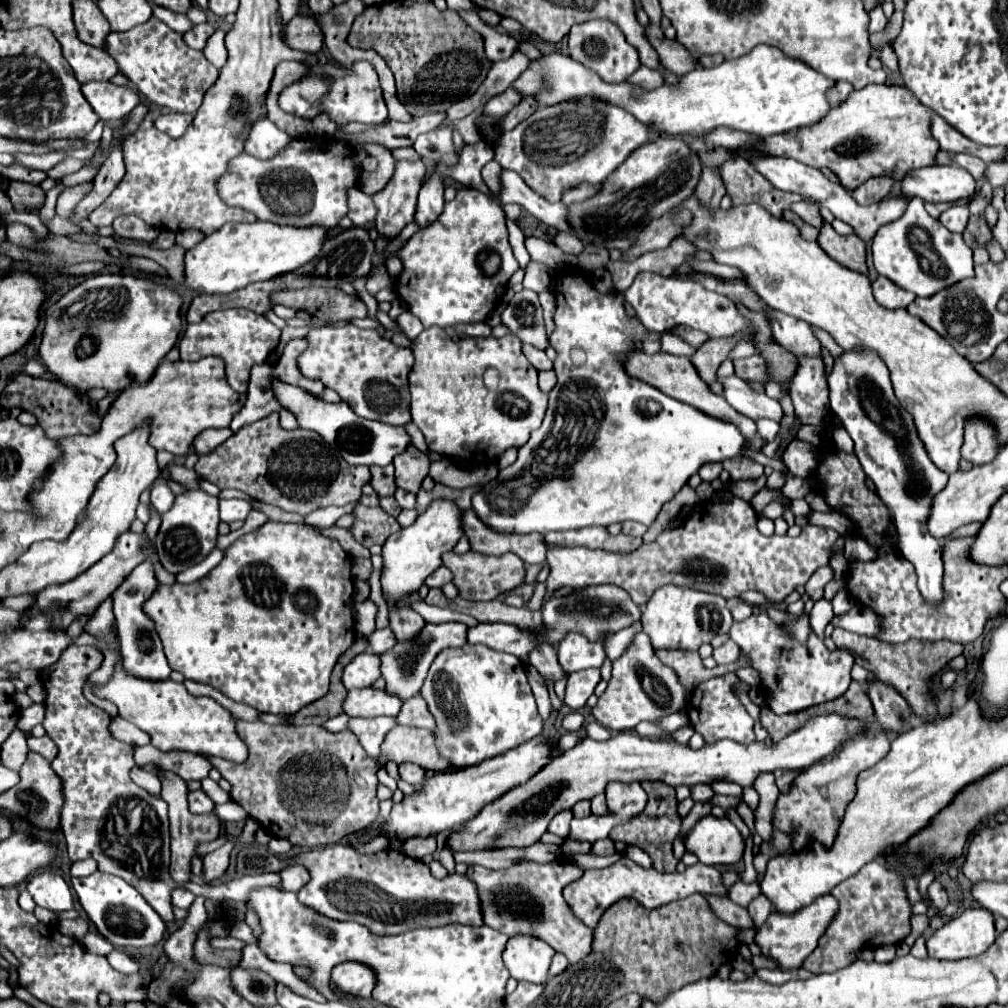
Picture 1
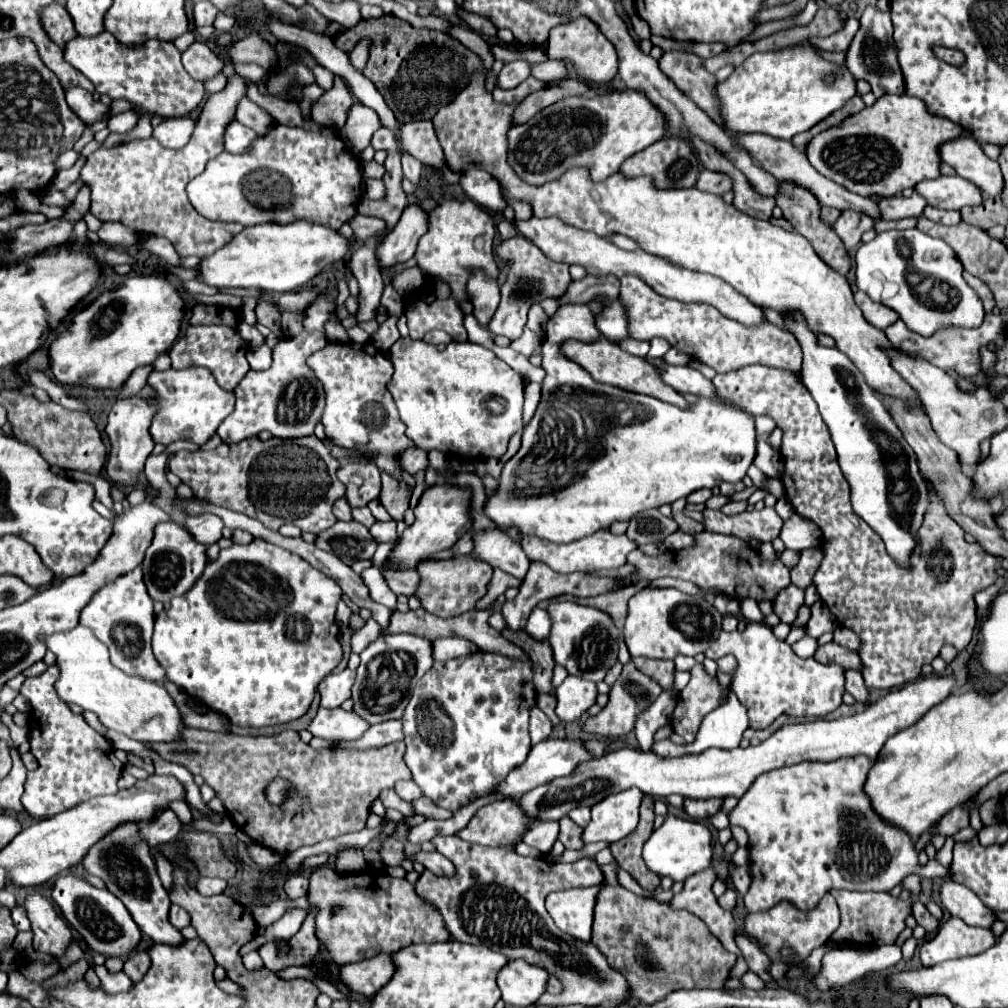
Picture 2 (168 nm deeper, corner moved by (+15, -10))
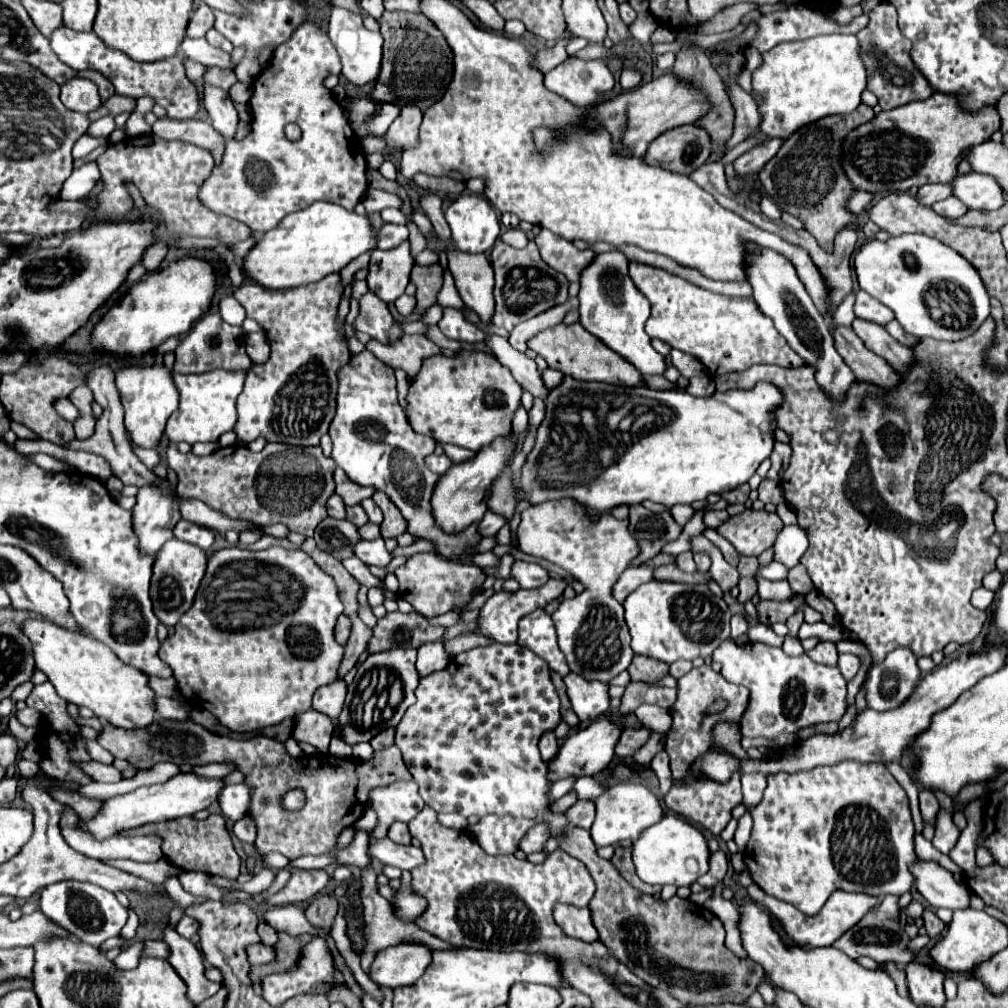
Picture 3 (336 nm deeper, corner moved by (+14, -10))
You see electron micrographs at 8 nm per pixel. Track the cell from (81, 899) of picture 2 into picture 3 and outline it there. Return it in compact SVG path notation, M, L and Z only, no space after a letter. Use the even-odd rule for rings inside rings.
M59 881L47 885L41 891L39 907L45 917L49 917L57 925L79 937L83 943L89 943L93 947L101 945L109 937L117 937L121 927L127 923L127 909L117 901L111 891L83 881Z

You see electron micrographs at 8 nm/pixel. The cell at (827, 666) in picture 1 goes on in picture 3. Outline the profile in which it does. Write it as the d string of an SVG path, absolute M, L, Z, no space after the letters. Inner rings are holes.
M725 639L713 653L713 661L721 663L721 675L729 683L737 683L749 689L749 703L741 717L743 737L767 737L771 741L771 751L781 751L793 747L797 741L797 731L807 725L839 721L847 709L847 681L841 677L837 667L819 665L811 657L789 657L781 647L769 647L765 643L751 641L747 645L735 645L733 639Z

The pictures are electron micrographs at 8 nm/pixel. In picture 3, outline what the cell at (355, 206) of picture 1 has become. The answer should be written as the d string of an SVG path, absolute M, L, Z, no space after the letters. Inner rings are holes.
M383 223L381 229L377 231L377 247L379 249L393 249L397 243L405 241L407 237L409 237L409 231L405 225Z

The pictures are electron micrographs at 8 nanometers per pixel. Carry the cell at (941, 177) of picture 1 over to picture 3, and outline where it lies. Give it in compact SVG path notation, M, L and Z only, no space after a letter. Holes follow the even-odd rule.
M981 173L957 175L951 181L951 189L953 189L953 197L957 197L967 209L991 211L991 209L999 209L1005 201L1005 195L997 185L997 181Z

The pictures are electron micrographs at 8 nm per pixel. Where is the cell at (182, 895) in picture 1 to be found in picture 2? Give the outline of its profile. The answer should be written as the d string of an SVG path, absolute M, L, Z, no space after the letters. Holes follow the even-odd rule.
M172 905L170 907L170 923L176 927L176 929L184 929L190 925L190 917L184 909L180 909L178 905Z

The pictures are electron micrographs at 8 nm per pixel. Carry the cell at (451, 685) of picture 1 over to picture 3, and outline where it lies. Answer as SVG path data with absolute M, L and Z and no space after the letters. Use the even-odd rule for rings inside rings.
M493 643L489 647L475 647L453 657L445 669L421 679L415 695L415 705L405 711L405 717L397 725L395 745L401 749L403 761L419 785L421 797L431 809L459 813L463 817L485 817L489 813L509 813L529 819L541 817L541 821L551 825L551 837L555 839L569 827L565 815L547 811L547 791L551 783L547 781L547 765L539 755L537 741L545 729L555 729L561 721L561 713L549 667L541 657L519 645Z

